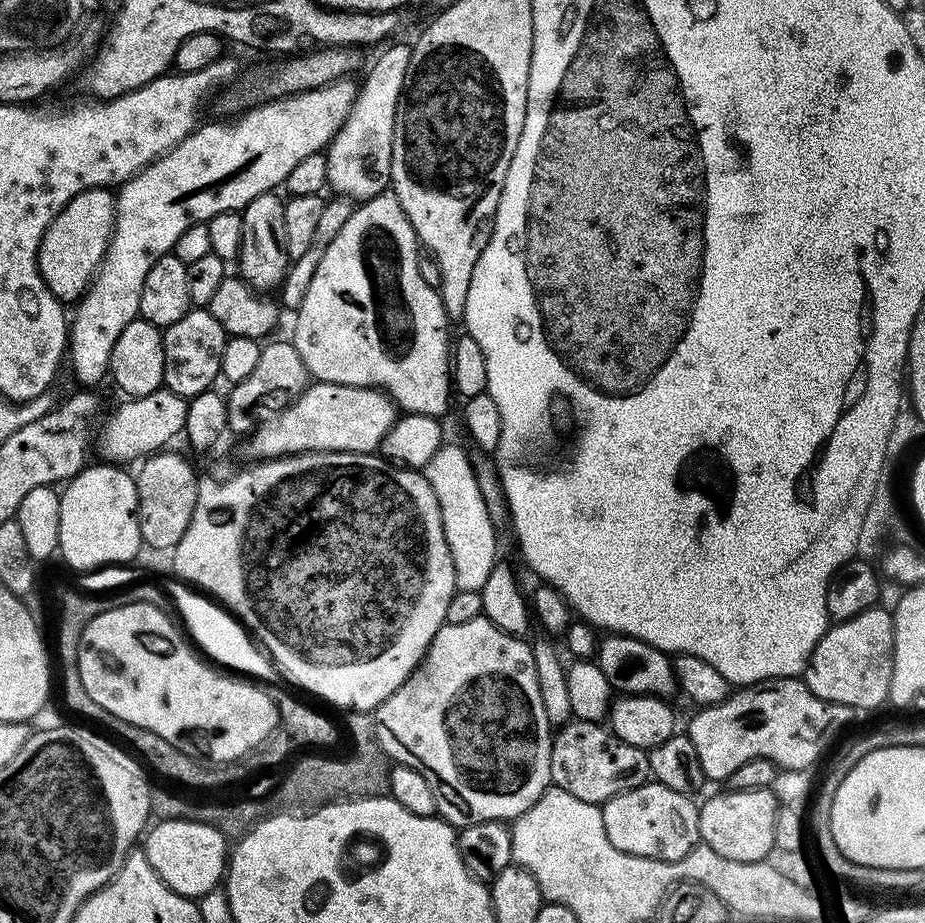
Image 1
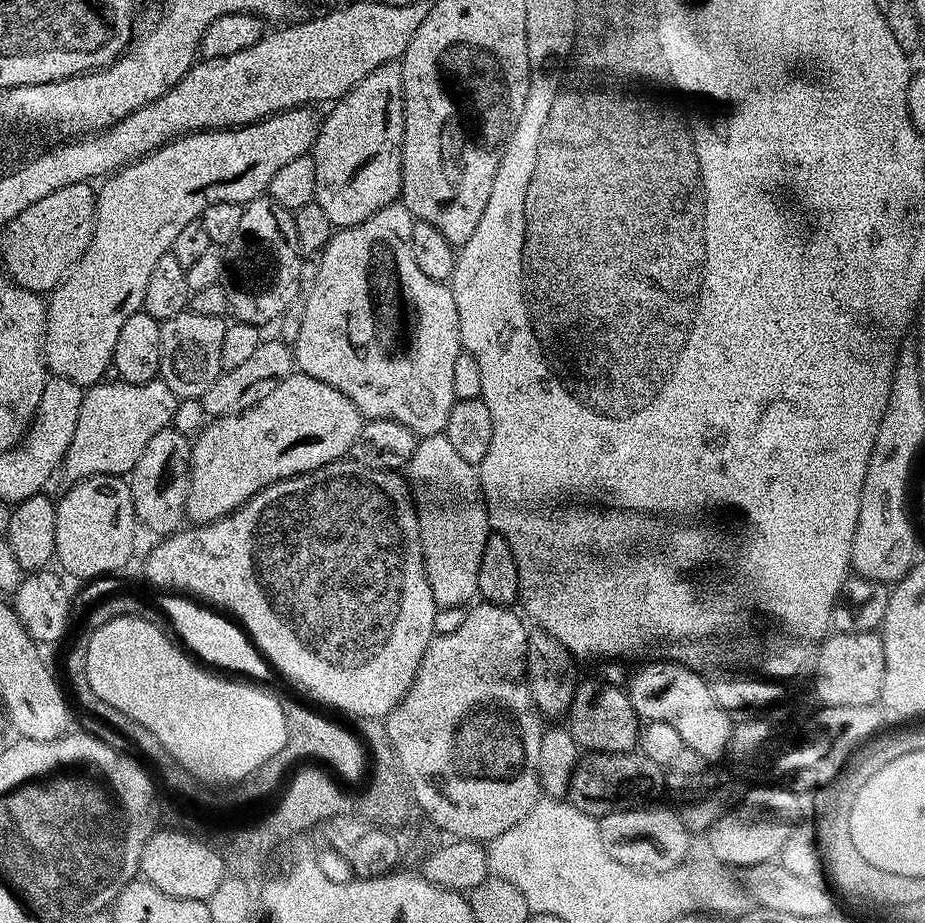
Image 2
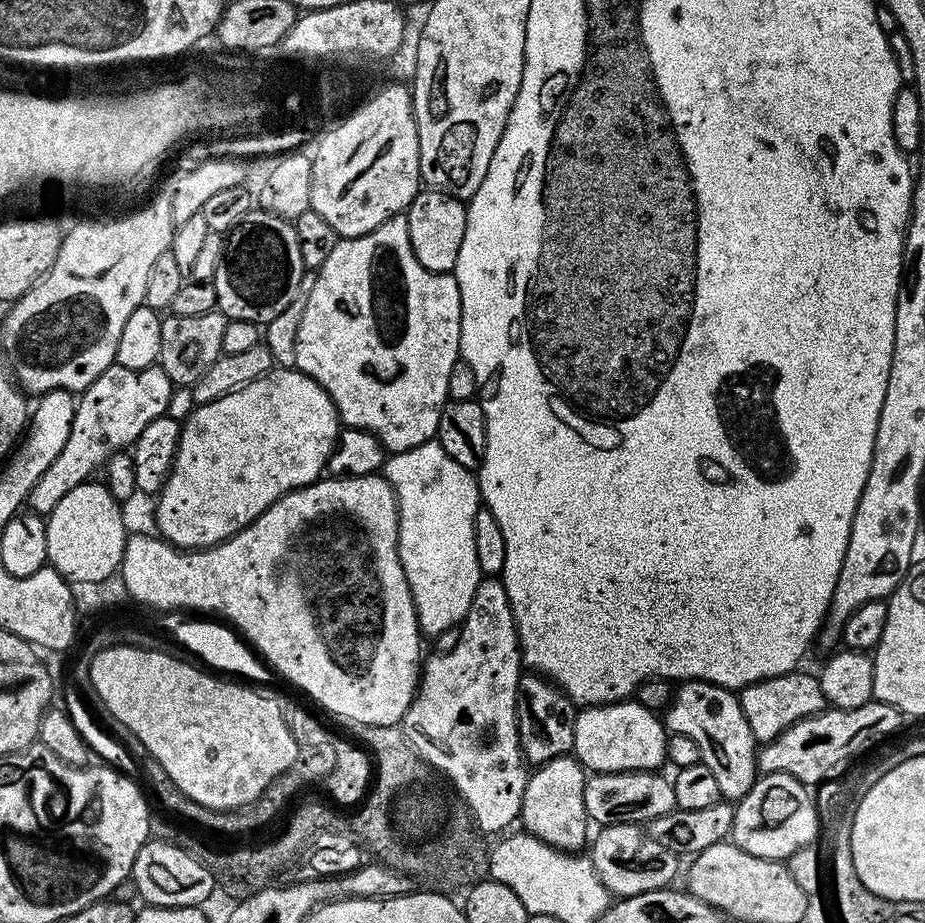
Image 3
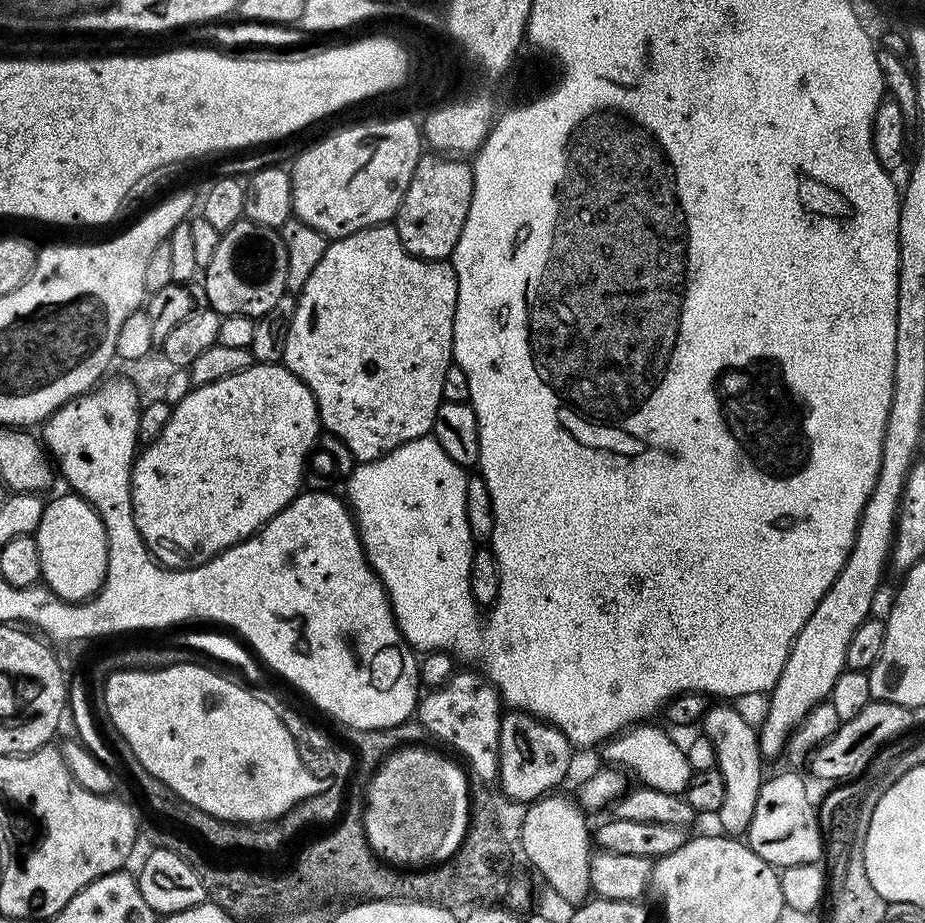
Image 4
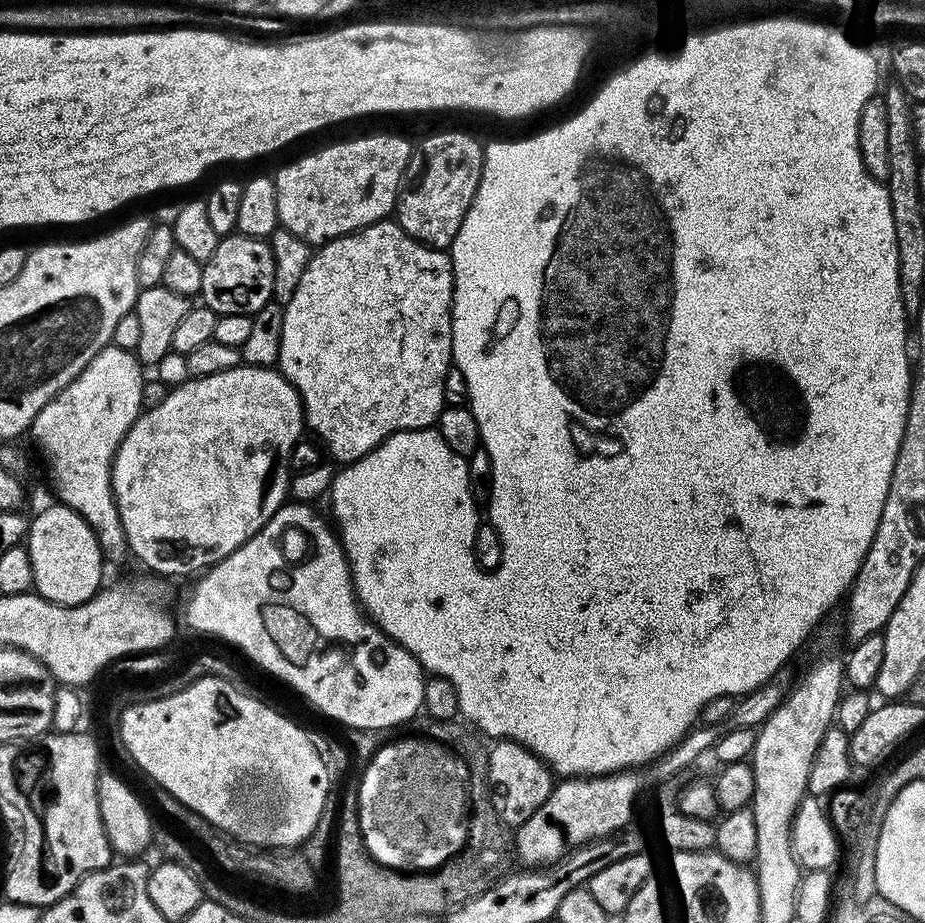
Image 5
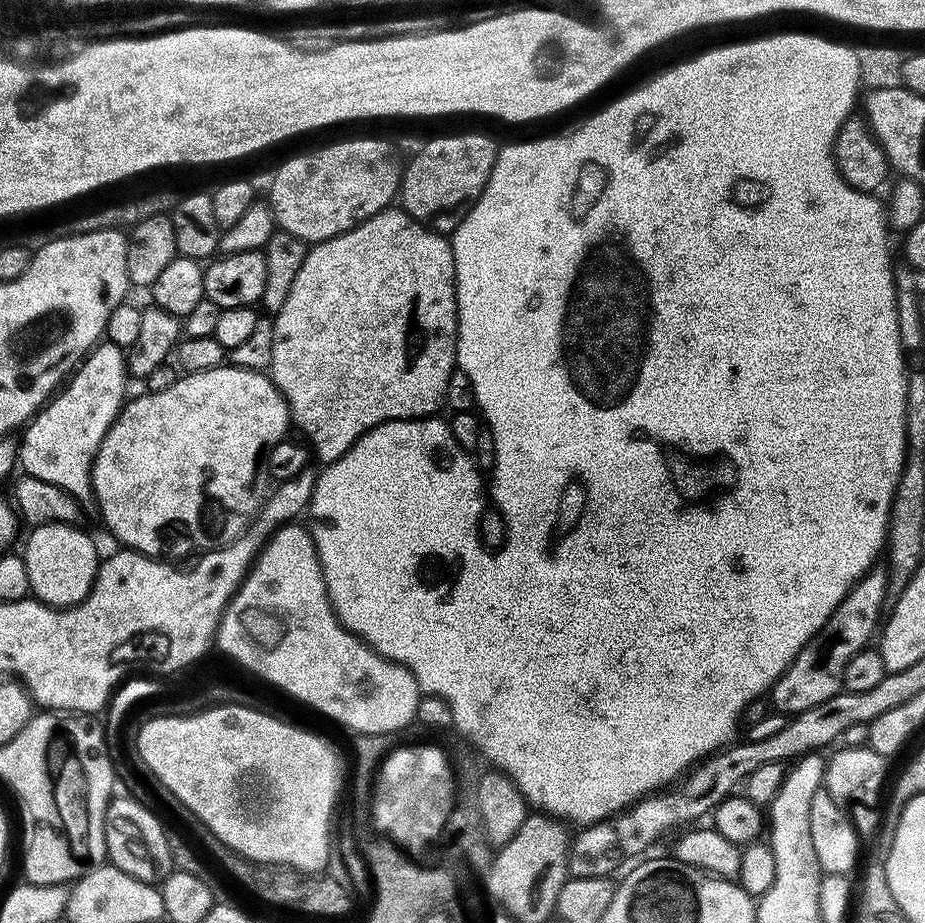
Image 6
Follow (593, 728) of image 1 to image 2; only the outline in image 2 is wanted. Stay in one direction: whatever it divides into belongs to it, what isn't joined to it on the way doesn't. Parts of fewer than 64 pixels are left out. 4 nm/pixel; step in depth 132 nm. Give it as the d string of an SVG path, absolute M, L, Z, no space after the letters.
M585 751L573 770L566 796L573 806L582 810L582 814L599 818L631 808L649 807L665 792L663 767L658 762L650 762L650 758L639 751Z

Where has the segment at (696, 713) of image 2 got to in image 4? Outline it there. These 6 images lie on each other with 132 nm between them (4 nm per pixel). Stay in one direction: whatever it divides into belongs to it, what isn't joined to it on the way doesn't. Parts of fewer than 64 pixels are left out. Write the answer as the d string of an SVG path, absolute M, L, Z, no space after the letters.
M716 702L709 707L702 719L702 732L712 741L714 750L716 751L716 768L722 774L724 785L726 786L726 798L722 798L722 806L718 813L718 819L725 833L728 834L744 834L747 833L752 819L754 818L755 807L758 806L758 794L760 788L765 782L766 771L760 763L762 757L760 755L760 737L754 724L751 724L742 713L736 708L731 708L731 703Z

